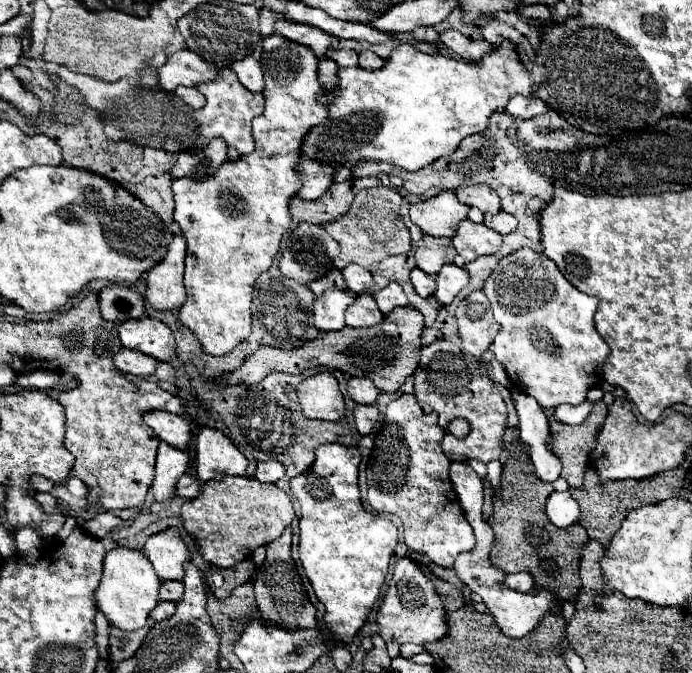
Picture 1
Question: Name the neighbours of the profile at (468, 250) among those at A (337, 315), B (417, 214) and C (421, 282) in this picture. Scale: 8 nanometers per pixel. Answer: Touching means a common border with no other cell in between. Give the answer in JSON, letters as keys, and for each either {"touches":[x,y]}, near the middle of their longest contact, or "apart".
{"A":"apart","B":{"touches":[457,226]},"C":"apart"}

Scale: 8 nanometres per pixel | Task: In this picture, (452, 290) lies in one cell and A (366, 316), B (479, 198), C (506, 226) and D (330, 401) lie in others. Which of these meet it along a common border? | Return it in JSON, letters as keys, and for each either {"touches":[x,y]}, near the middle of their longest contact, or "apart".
{"A":"apart","B":"apart","C":"apart","D":"apart"}

